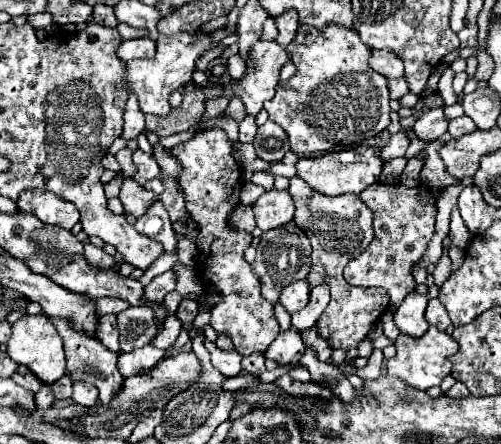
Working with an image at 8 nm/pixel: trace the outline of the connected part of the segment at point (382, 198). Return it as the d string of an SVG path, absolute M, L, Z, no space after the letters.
M376 182L374 186L368 186L360 194L360 198L374 212L376 234L370 246L360 256L356 256L354 260L346 264L344 278L352 286L384 288L390 294L388 310L396 312L404 296L416 288L416 282L412 278L412 266L422 258L430 238L434 236L436 208L422 206L418 202L418 188L406 188L402 184L386 186L386 184Z

